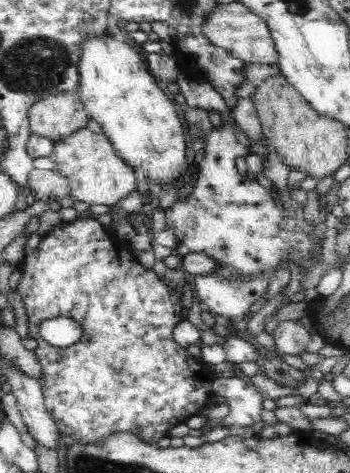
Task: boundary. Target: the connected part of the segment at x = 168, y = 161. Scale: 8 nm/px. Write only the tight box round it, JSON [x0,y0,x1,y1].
[76,36,185,184]

